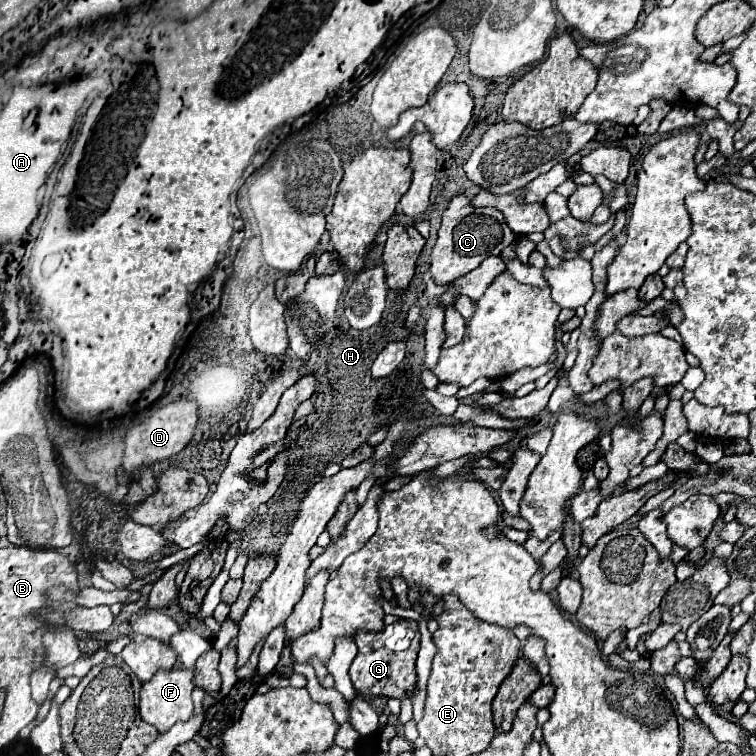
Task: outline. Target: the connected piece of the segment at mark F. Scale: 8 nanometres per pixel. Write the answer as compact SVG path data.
M173 668L171 672L159 670L149 682L143 684L141 688L141 700L139 700L139 716L153 724L159 732L167 732L167 728L171 728L175 722L185 722L193 716L193 700L191 700L191 692L193 692L193 672L185 670L185 668Z

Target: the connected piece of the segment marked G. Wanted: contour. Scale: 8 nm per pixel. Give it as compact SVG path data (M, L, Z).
M357 632L355 644L359 648L351 668L349 676L353 680L353 686L361 694L379 694L389 698L407 698L417 692L417 672L415 672L415 658L419 650L419 640L413 640L411 646L403 652L393 652L383 644L383 634L375 632Z

